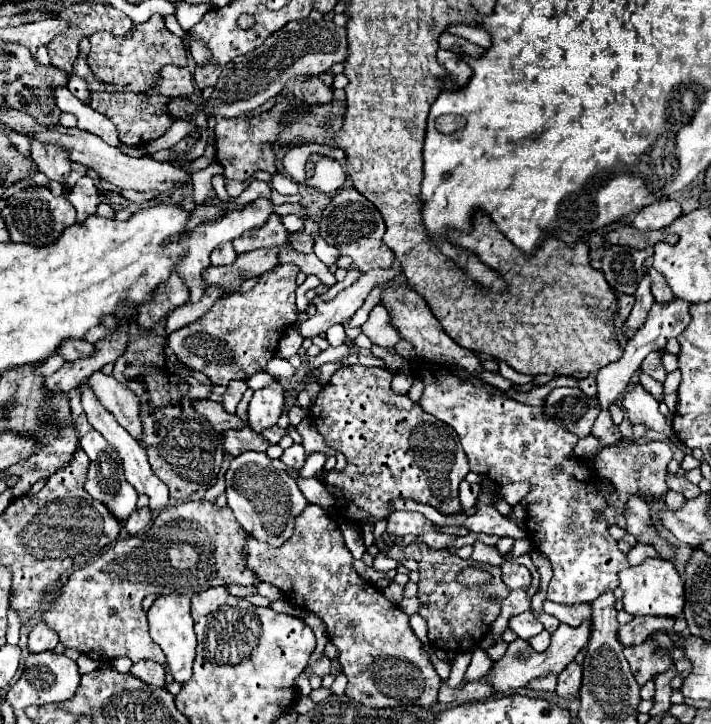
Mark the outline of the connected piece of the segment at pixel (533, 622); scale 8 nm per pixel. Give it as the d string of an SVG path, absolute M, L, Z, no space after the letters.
M525 611L521 615L515 615L509 619L509 627L521 637L521 639L529 639L529 637L535 637L539 635L545 627L537 621L537 617L533 615L533 611Z

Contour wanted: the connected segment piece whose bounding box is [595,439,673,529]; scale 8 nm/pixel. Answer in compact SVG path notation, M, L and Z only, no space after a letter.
M617 441L605 449L601 449L597 455L595 455L595 469L601 477L607 477L619 491L619 501L615 507L608 506L605 511L599 513L598 517L605 519L609 525L617 523L619 527L627 527L625 523L625 505L627 505L627 499L631 495L637 495L641 499L645 499L647 503L653 503L655 499L661 499L669 487L667 487L667 463L671 461L673 457L673 451L667 443L661 443L661 441L655 441L655 443L627 443L627 441Z

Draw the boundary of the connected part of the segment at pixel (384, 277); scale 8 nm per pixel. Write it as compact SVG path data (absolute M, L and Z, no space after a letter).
M373 269L373 271L363 273L357 283L353 283L349 289L343 289L341 293L337 293L331 301L323 301L321 295L317 295L315 297L317 313L313 317L307 317L305 321L297 321L295 329L299 331L299 335L309 337L309 339L325 333L329 327L351 319L355 315L355 311L363 305L363 301L367 299L367 295L373 287L377 287L385 281L391 281L397 275L399 275L399 271L395 271L395 269Z

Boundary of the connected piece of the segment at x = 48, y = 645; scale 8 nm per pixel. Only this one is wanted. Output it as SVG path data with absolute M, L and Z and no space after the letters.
M39 623L31 629L29 633L29 651L31 653L43 653L43 651L53 651L55 645L59 643L57 633L47 627L45 623Z

